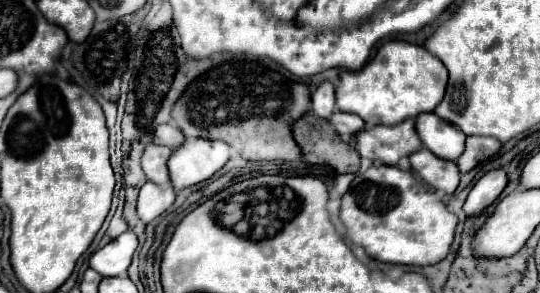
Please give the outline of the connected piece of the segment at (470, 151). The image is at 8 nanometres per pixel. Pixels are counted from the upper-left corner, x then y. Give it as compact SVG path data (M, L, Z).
M467 137L467 143L465 143L465 151L463 155L457 159L457 167L461 173L467 173L471 171L477 163L489 159L497 149L501 147L501 143L497 139L491 139L491 137Z

